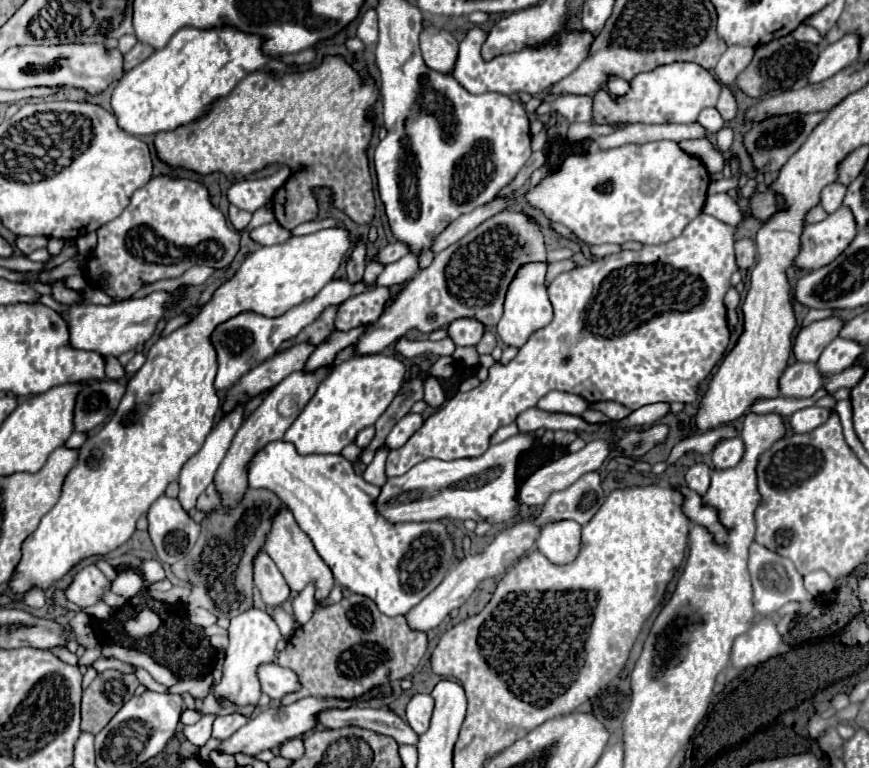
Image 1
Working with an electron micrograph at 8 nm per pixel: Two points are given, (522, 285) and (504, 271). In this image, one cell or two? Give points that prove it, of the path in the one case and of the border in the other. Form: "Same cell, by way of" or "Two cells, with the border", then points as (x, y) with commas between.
Two cells, with the border (494, 330), (504, 312), (504, 303), (509, 284), (516, 278), (516, 273), (520, 270), (520, 267), (528, 263), (546, 262)

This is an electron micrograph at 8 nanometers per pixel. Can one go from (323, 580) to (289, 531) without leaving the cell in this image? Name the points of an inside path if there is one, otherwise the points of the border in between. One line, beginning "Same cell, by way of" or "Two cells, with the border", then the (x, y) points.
Same cell, by way of (296, 536)

